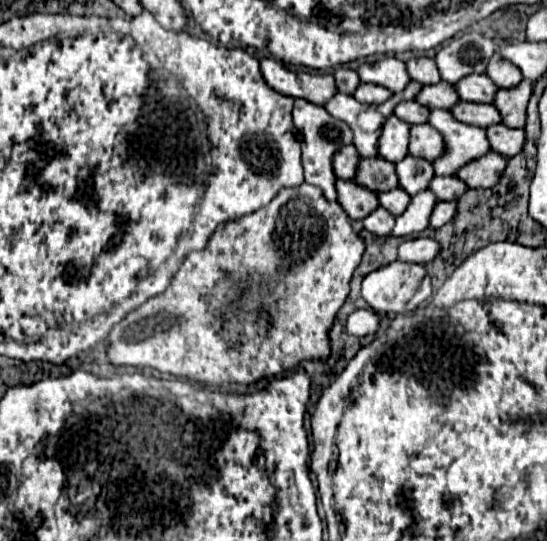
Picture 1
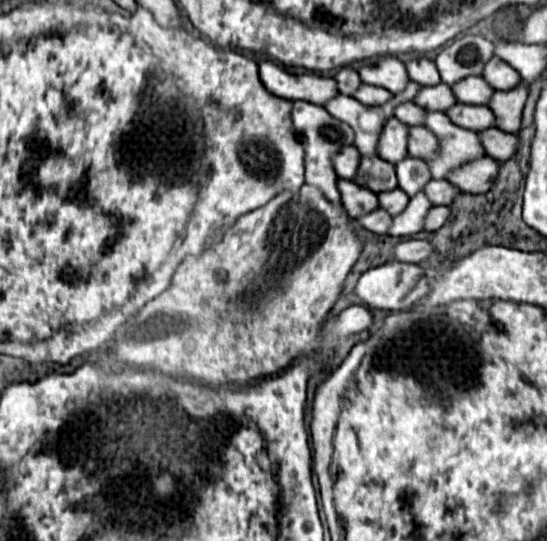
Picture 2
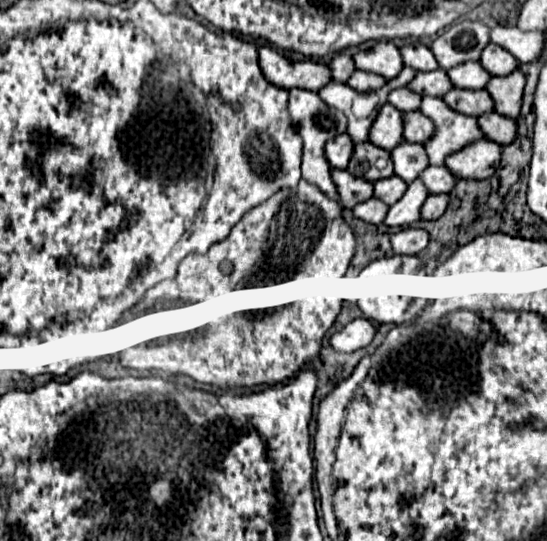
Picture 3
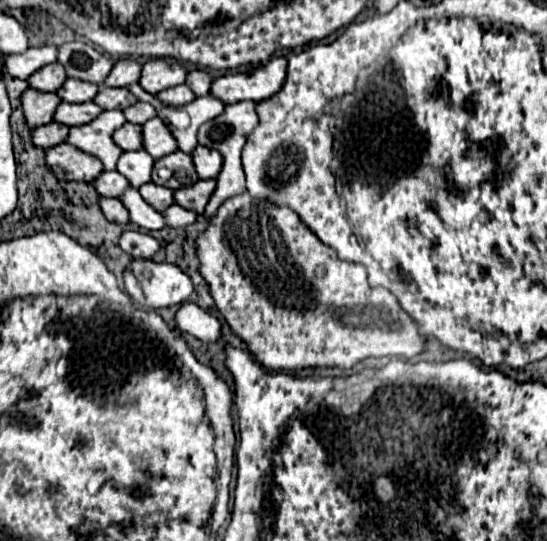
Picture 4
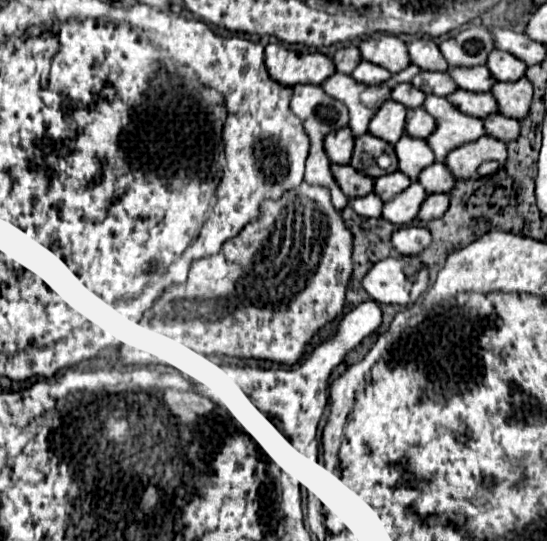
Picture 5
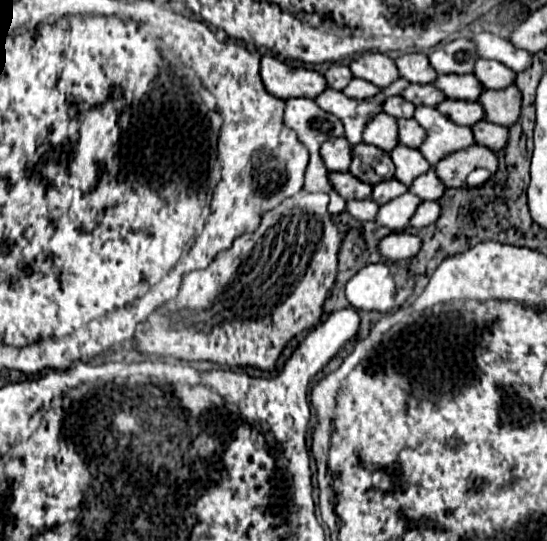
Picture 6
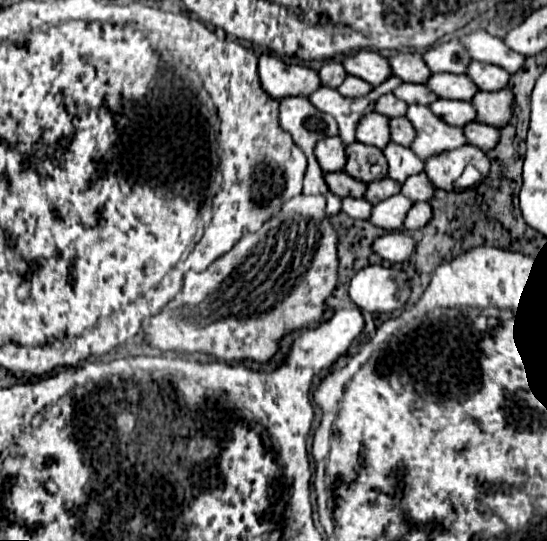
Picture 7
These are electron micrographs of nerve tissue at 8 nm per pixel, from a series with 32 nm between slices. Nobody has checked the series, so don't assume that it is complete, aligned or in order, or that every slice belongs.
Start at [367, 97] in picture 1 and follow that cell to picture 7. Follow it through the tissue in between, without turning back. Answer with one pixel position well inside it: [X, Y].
[354, 88]

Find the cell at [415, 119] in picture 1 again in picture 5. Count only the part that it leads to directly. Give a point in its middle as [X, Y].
[412, 98]

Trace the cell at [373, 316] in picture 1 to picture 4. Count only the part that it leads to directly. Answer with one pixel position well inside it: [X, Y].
[200, 325]

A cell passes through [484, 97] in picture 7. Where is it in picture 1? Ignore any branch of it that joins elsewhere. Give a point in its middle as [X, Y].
[512, 103]

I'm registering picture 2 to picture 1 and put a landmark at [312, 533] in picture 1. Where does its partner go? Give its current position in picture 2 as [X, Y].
[314, 536]

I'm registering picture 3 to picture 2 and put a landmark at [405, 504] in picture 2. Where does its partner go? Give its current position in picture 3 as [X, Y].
[404, 507]

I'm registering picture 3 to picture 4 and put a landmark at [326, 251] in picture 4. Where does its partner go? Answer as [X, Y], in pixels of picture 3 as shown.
[221, 248]

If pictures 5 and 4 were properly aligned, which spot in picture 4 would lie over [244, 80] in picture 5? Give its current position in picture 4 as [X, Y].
[309, 89]

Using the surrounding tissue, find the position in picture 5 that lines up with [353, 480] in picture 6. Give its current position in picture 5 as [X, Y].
[362, 474]

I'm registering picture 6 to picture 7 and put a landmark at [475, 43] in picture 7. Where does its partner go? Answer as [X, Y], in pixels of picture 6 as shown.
[478, 41]

